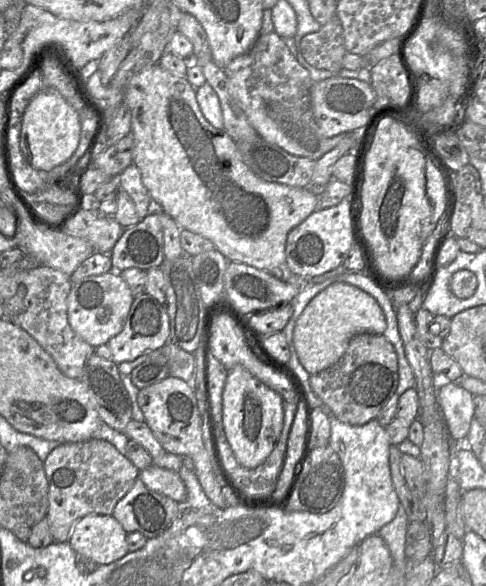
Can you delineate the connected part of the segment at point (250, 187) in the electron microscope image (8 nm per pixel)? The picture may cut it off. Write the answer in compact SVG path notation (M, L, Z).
M155 64L140 71L129 80L125 88L123 102L131 111L131 133L134 138L134 149L132 154L133 164L139 169L142 182L148 189L151 198L161 206L162 211L168 214L181 229L187 229L210 240L215 248L221 252L229 262L240 262L257 269L268 271L282 281L293 285L301 285L301 288L308 286L310 281L309 278L300 278L288 268L286 264L285 245L288 233L316 210L318 196L313 194L306 187L292 187L276 182L268 182L258 177L244 162L237 147L237 143L224 129L220 130L213 127L204 117L196 99L196 88L189 83L186 77L175 76L162 68L159 64Z

